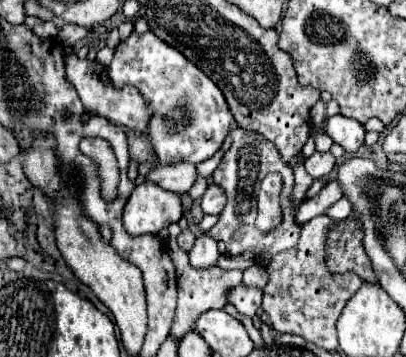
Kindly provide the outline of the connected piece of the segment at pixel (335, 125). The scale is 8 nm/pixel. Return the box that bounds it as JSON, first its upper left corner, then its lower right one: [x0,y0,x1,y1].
[327,114,365,152]

